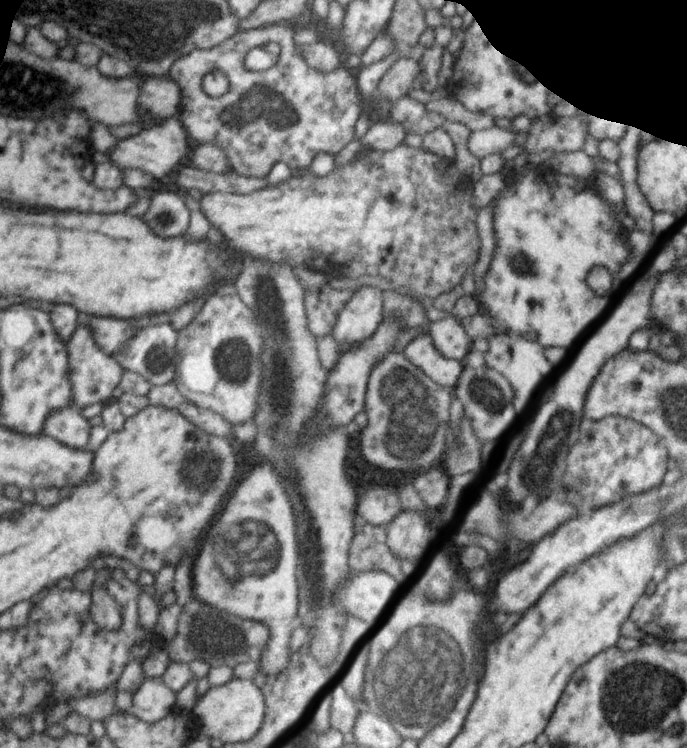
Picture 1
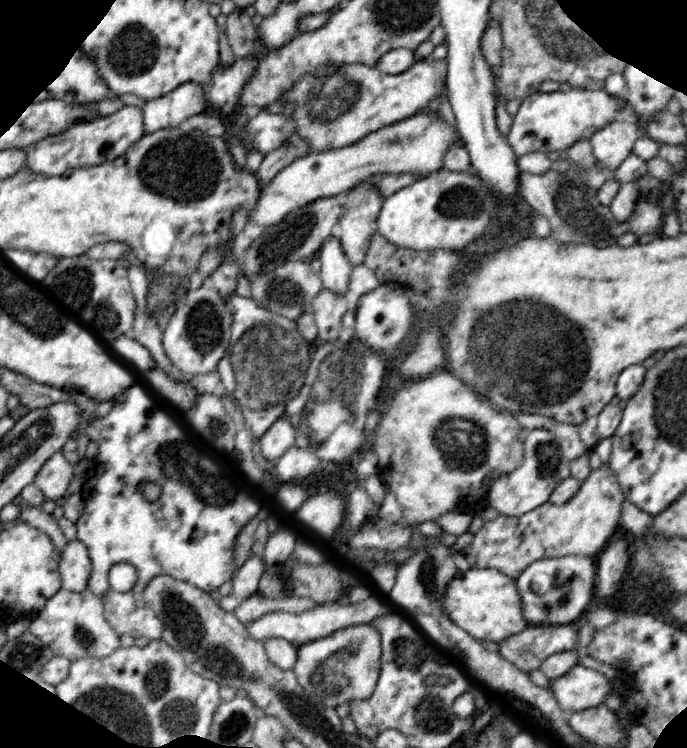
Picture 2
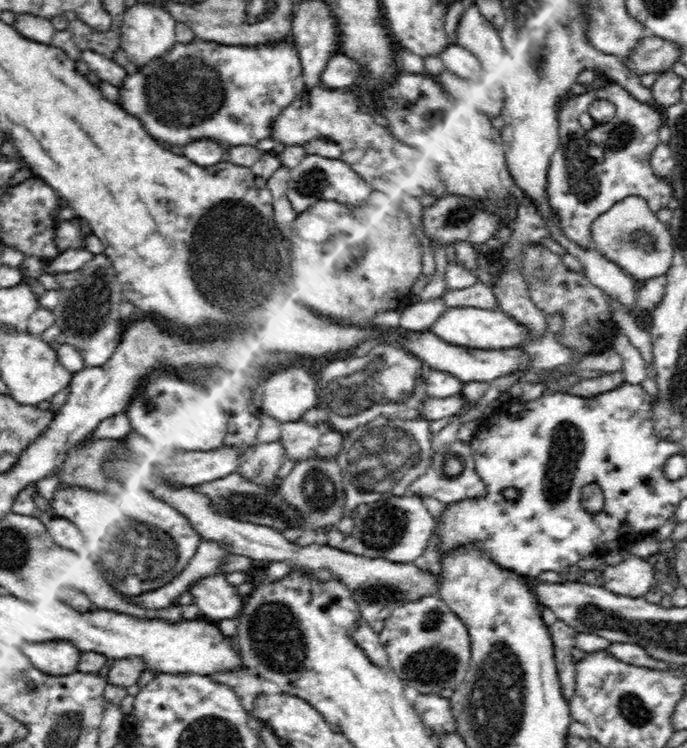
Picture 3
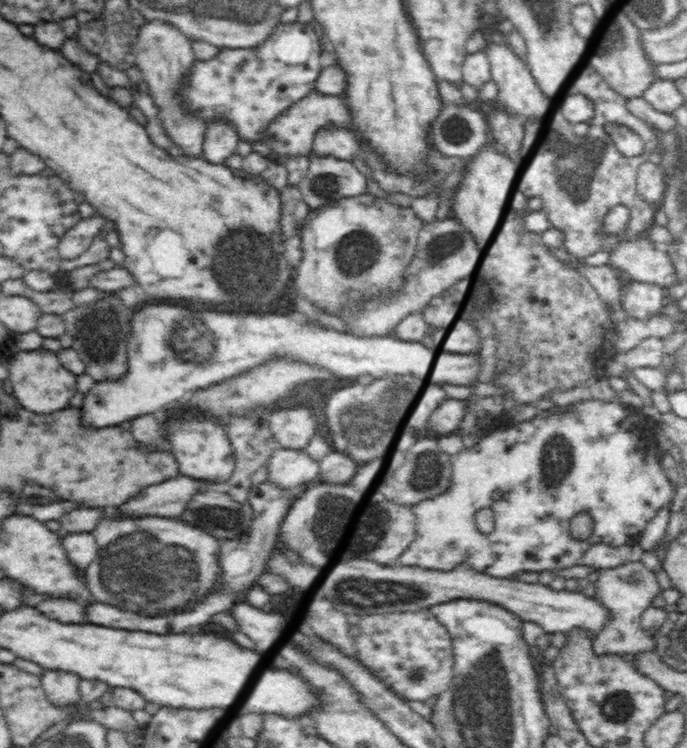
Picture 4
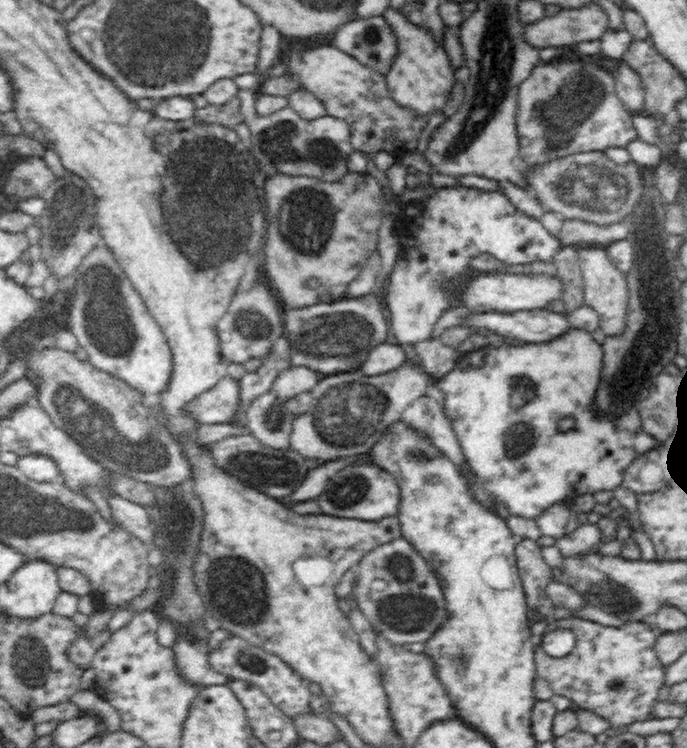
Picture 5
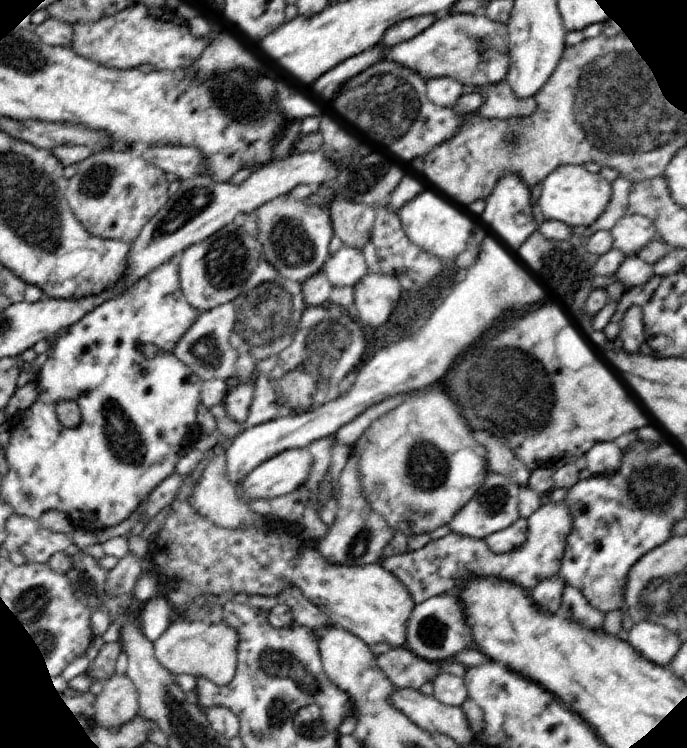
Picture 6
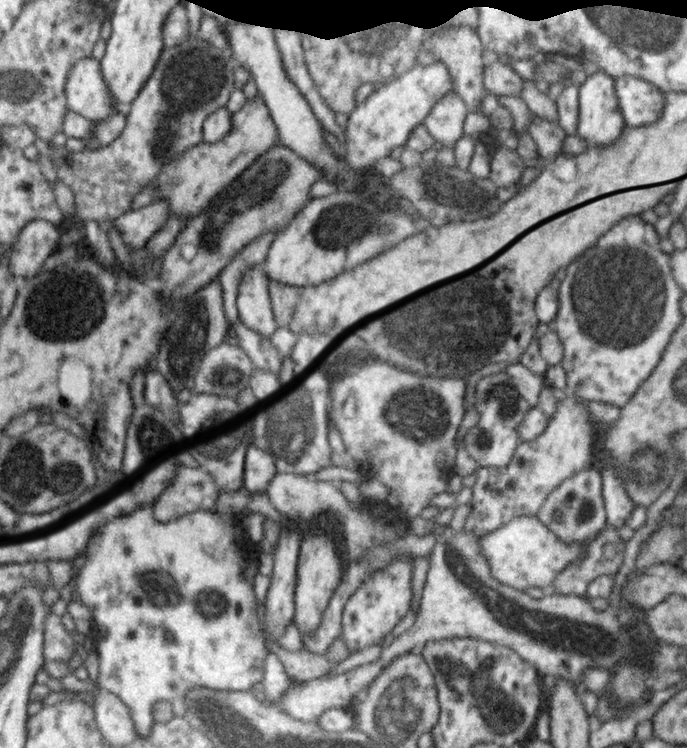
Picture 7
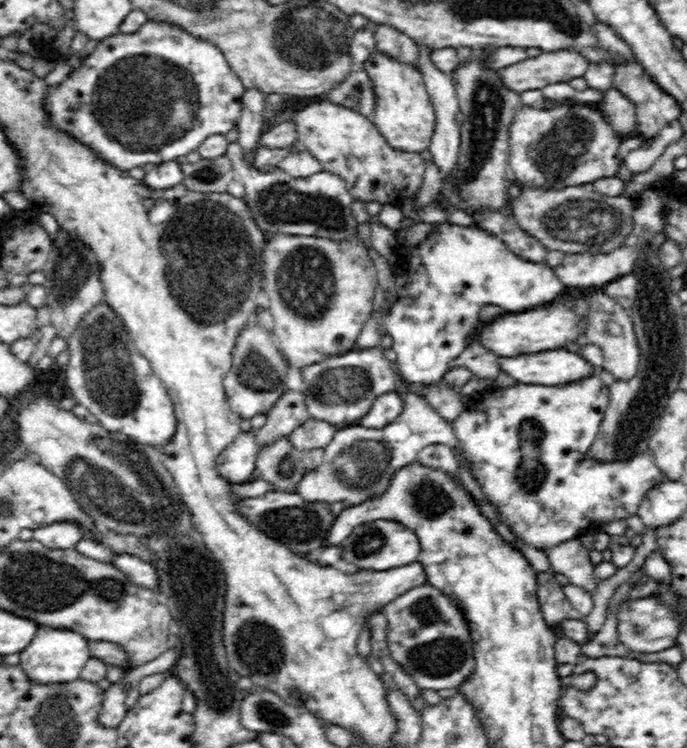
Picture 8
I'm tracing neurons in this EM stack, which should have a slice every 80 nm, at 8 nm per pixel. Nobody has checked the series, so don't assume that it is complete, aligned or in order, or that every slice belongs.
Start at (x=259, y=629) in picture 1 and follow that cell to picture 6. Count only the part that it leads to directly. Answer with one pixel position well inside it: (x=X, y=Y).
(x=558, y=274)

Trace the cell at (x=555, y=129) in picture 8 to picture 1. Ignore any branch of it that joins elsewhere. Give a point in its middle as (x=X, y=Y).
(x=290, y=112)

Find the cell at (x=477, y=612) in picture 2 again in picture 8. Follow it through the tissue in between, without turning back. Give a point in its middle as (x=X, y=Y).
(x=405, y=115)

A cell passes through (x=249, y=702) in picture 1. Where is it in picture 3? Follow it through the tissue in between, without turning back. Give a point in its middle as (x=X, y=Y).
(x=31, y=370)

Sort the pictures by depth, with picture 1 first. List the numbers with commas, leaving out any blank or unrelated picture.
1, 4, 6, 3, 2, 7, 5, 8

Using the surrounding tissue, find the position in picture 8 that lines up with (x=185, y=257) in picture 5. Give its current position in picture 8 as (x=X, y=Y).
(x=189, y=322)

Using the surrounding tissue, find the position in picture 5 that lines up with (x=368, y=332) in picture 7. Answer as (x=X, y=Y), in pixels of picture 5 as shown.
(x=237, y=277)

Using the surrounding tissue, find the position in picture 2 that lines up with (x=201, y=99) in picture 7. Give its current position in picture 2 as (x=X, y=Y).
(x=397, y=34)

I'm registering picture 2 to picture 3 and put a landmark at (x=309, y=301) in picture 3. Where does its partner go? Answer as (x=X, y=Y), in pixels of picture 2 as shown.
(x=436, y=383)

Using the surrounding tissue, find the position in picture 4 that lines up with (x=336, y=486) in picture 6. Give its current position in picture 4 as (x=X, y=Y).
(x=434, y=295)

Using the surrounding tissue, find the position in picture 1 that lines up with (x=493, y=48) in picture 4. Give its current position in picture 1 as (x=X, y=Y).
(x=96, y=153)

